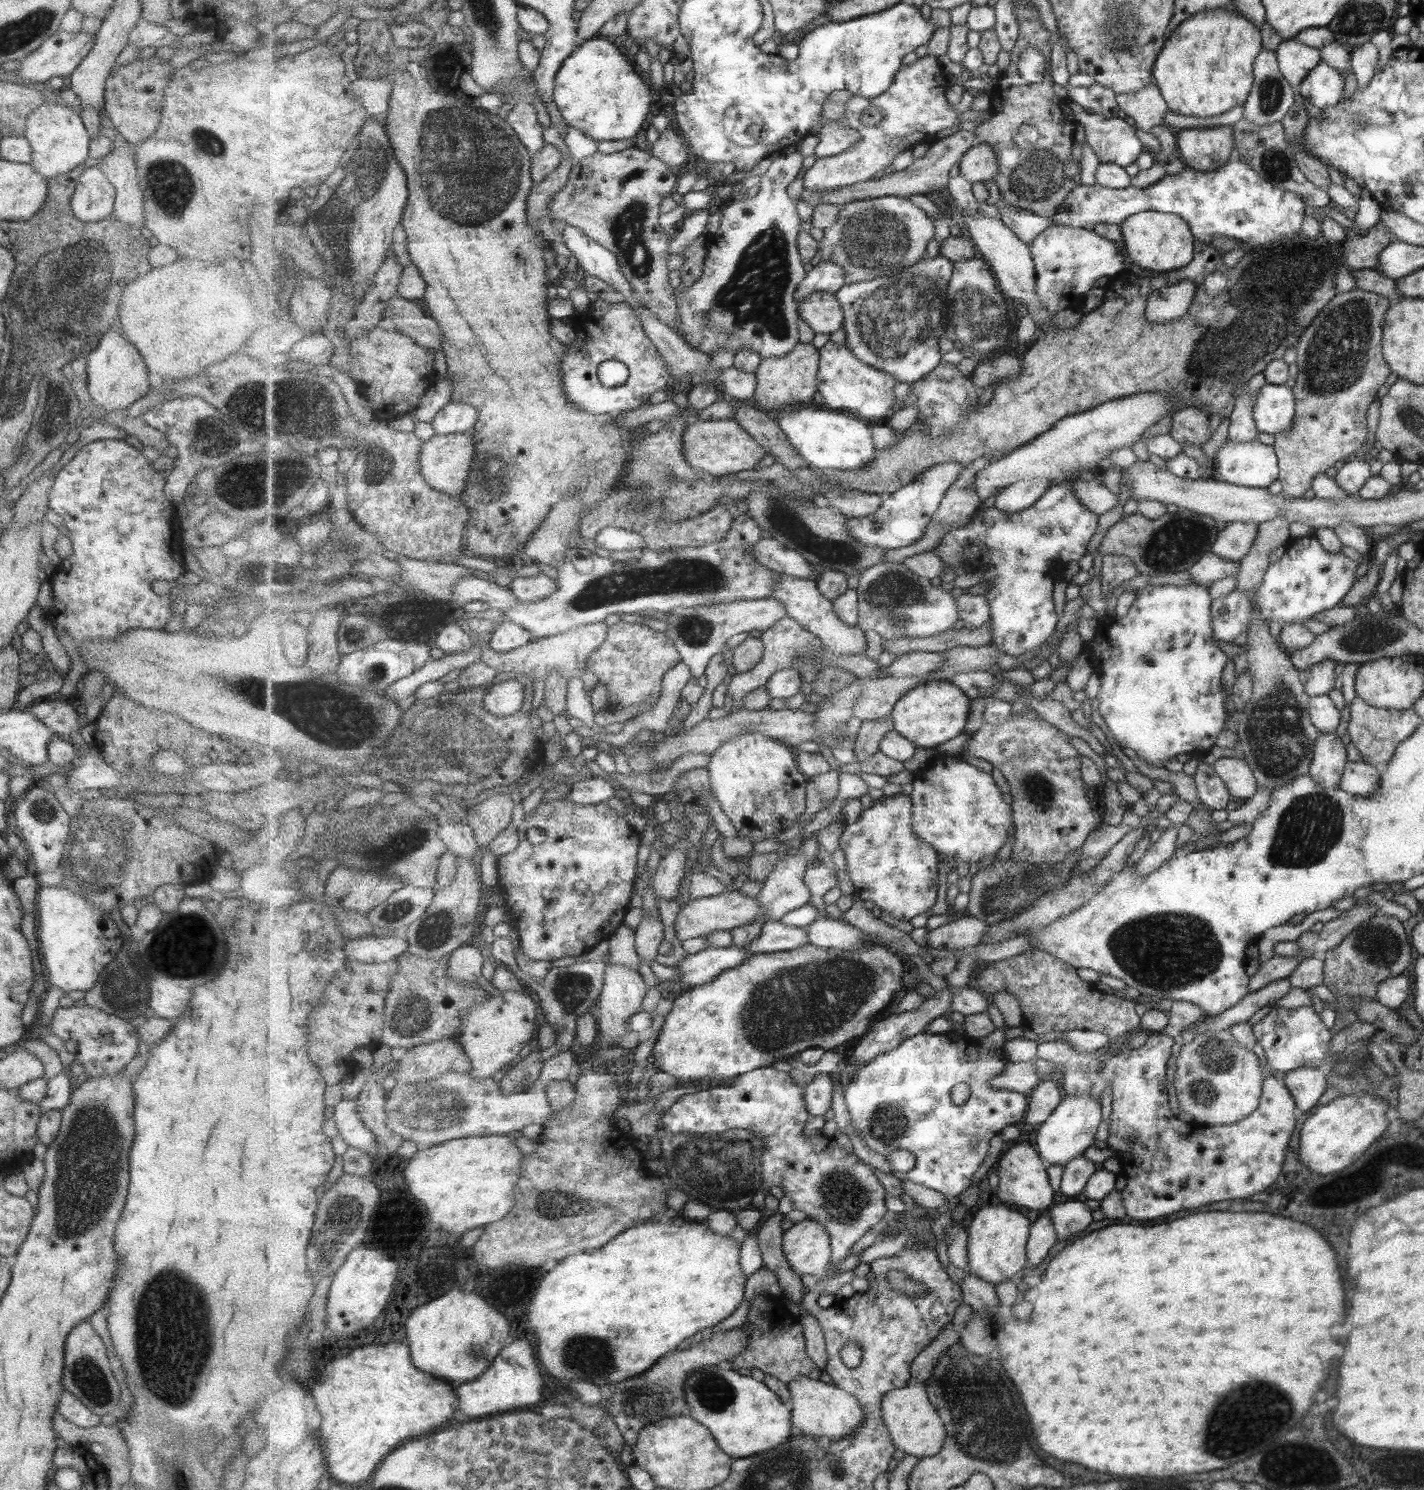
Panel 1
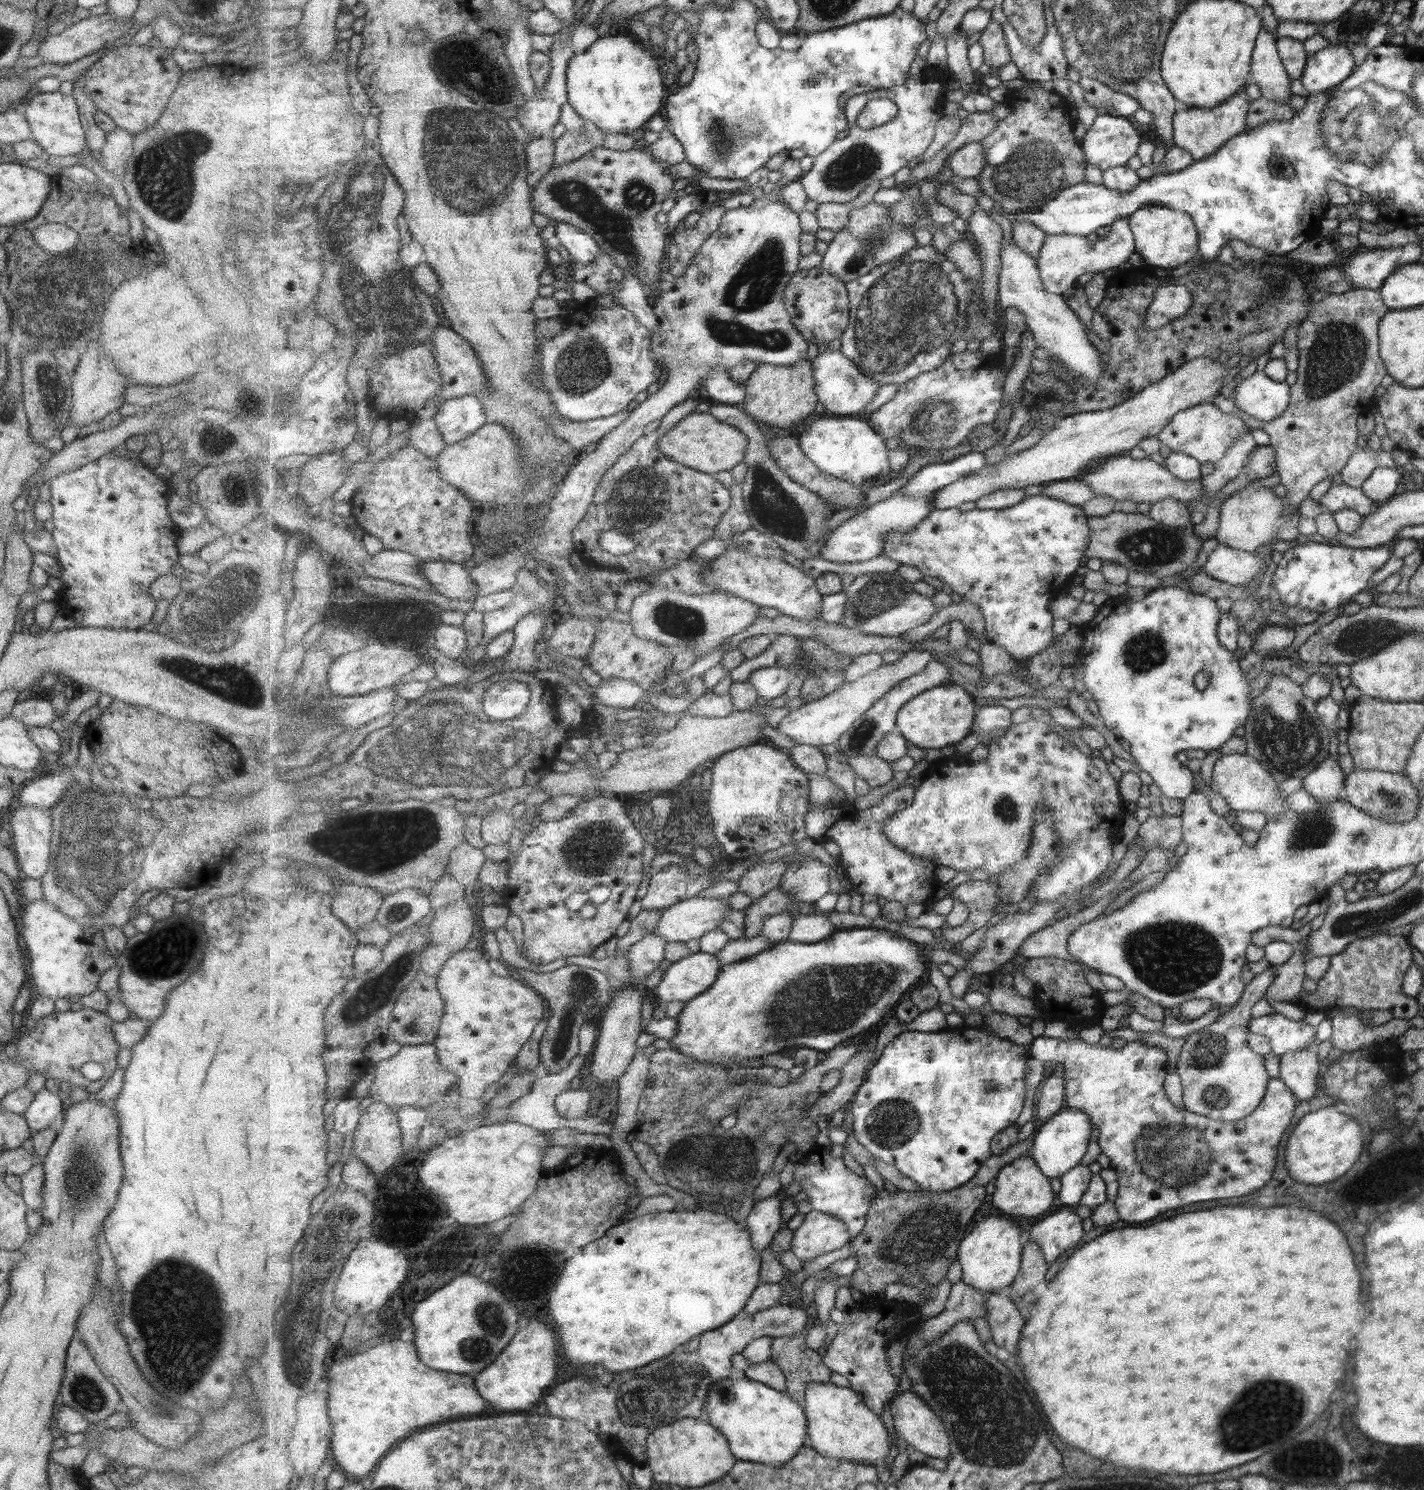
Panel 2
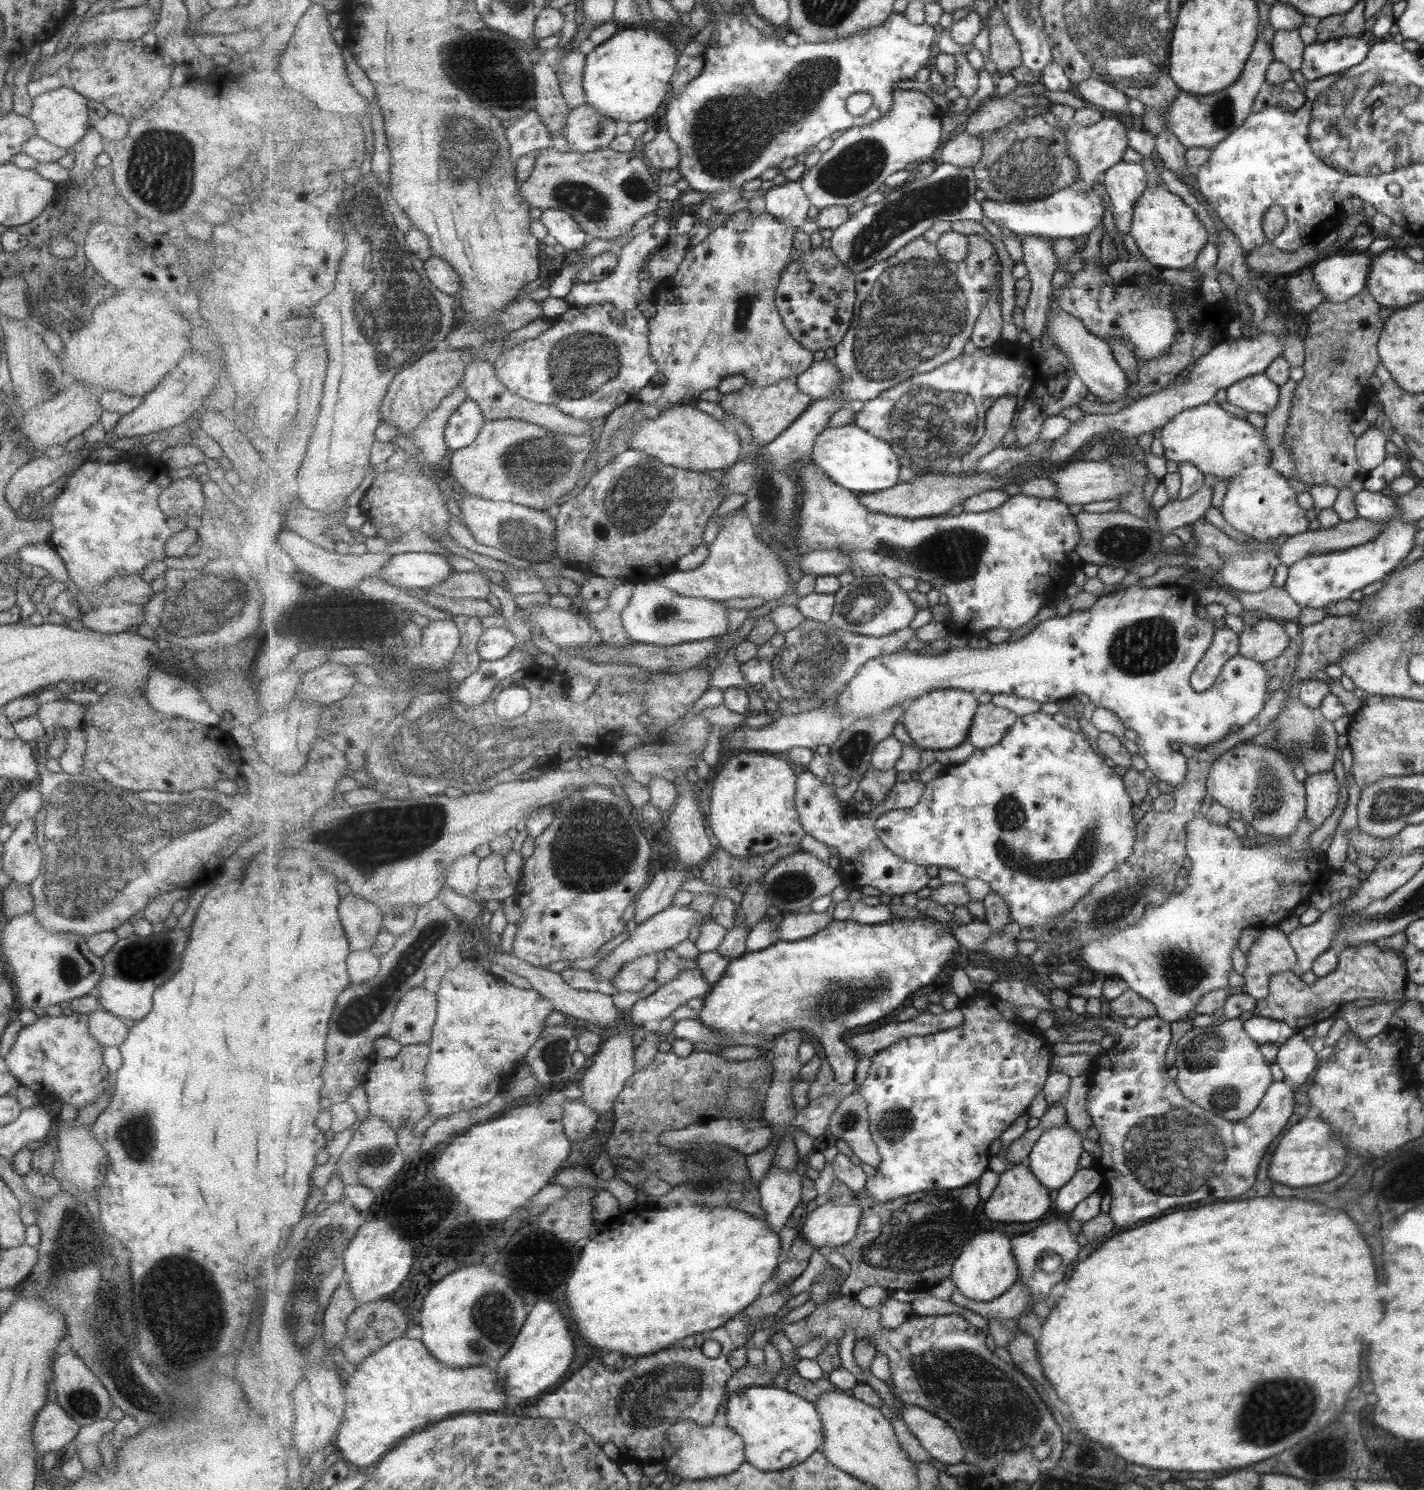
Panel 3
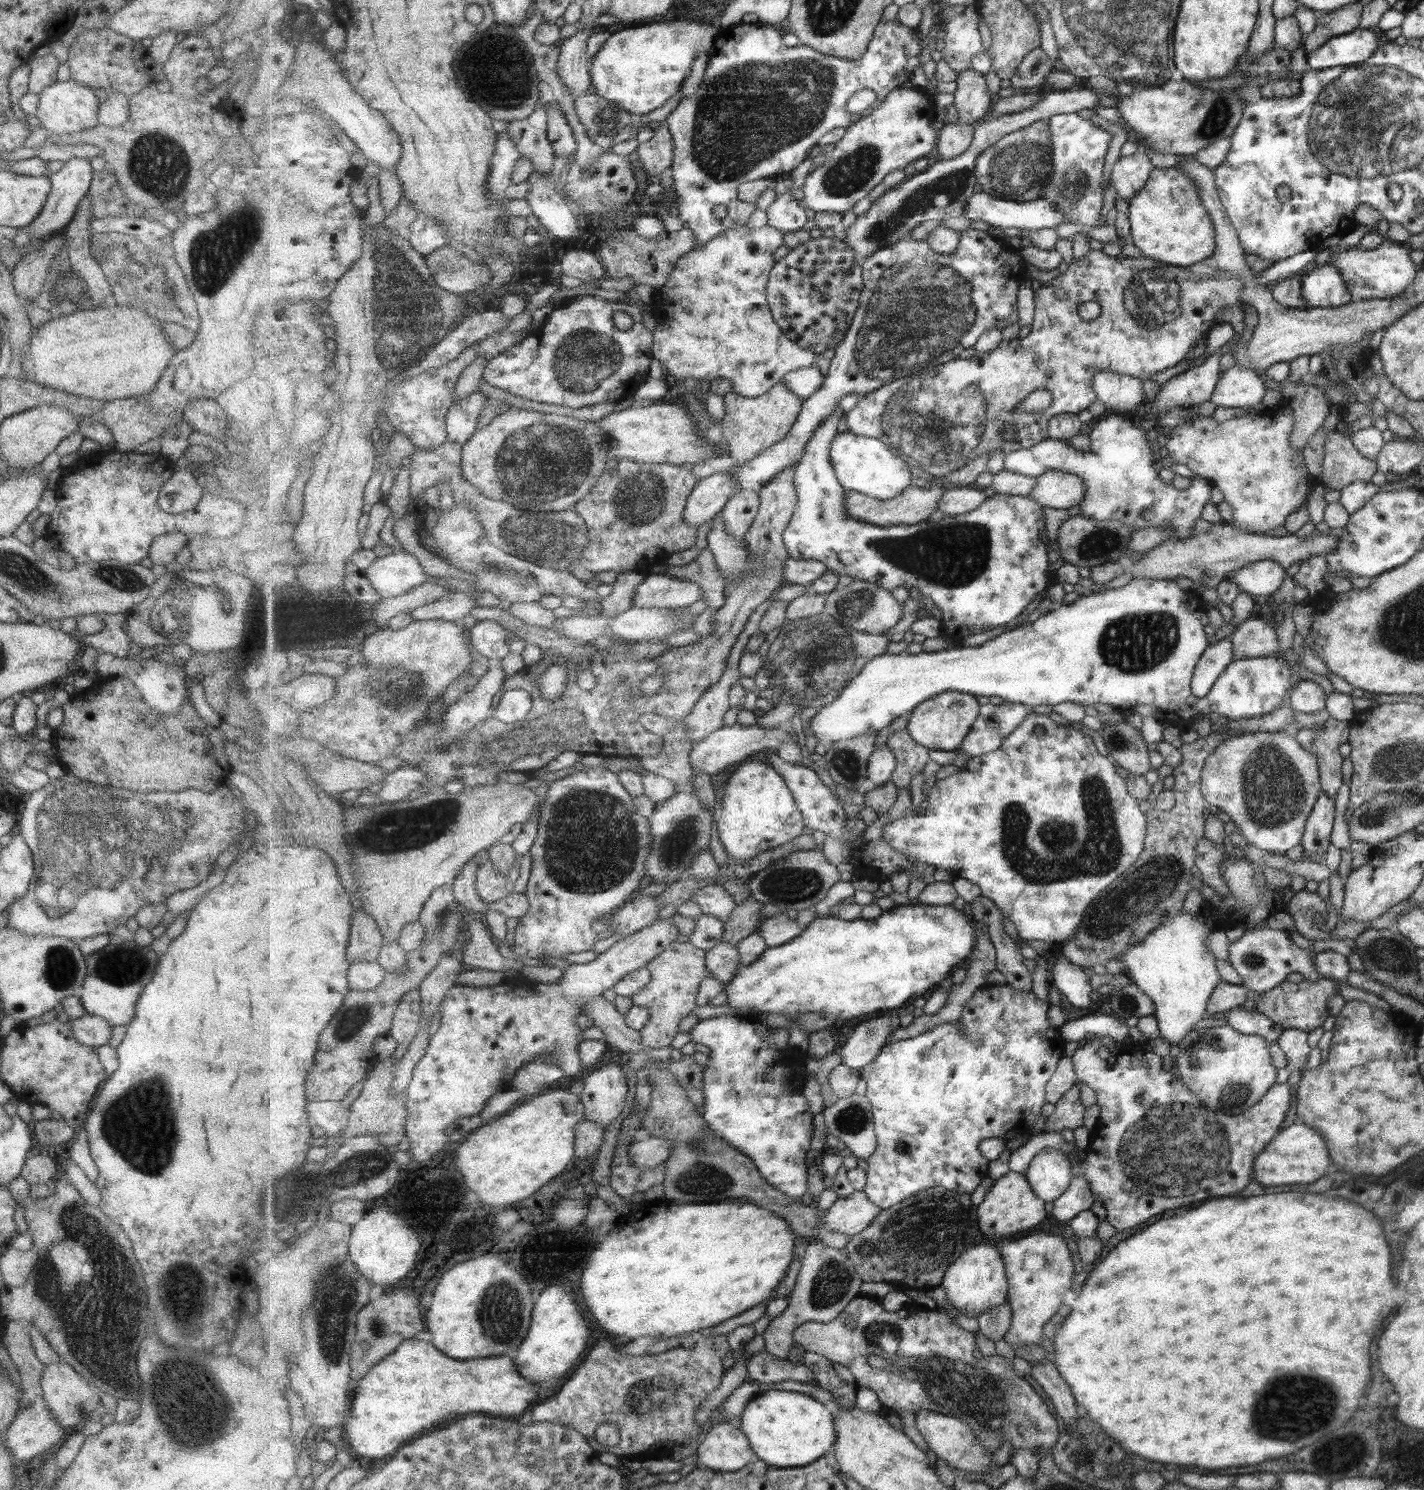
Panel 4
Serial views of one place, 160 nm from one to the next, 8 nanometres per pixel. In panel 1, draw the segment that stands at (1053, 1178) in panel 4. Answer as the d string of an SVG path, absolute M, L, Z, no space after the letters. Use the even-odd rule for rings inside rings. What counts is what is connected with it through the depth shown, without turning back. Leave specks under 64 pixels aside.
M1087 1093L1065 1096L1055 1112L1038 1127L1036 1146L1039 1155L1048 1164L1059 1164L1062 1168L1070 1161L1082 1155L1086 1148L1092 1146L1095 1136L1102 1134L1103 1122L1100 1115L1100 1103Z

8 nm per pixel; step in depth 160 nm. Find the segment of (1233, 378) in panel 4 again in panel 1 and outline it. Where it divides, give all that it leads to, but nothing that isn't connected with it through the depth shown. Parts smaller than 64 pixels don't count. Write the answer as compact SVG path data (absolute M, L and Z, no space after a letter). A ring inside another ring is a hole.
M1267 382L1254 392L1252 417L1258 431L1275 436L1289 430L1294 412L1291 388Z

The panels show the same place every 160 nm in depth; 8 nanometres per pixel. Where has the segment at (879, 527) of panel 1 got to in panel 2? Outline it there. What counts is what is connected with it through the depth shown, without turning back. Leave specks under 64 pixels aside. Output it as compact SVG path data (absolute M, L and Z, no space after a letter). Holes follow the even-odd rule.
M973 450L944 463L925 465L915 473L904 487L895 491L889 498L857 513L831 532L829 542L821 552L821 559L842 563L873 560L876 556L883 554L883 546L885 546L885 540L887 540L889 533L893 531L908 533L916 529L916 526L929 516L929 513L935 509L932 496L937 490L971 476L973 472L978 473L987 465L988 460L985 452Z

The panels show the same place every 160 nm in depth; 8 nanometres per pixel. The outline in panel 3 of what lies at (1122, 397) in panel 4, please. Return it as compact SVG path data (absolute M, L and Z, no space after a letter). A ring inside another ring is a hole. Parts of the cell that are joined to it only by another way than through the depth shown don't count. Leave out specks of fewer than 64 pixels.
M1050 306L1047 330L1052 334L1053 340L1057 342L1059 350L1070 358L1073 370L1076 371L1078 378L1081 378L1091 394L1098 396L1104 402L1113 402L1126 392L1131 376L1117 365L1108 344L1089 334L1079 319L1075 320L1060 310L1058 306Z

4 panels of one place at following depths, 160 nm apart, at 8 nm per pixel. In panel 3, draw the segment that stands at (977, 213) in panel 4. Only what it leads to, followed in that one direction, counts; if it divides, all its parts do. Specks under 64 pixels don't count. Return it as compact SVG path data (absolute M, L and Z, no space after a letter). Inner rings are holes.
M1074 183L1045 200L1017 204L1015 202L993 202L993 200L986 199L982 206L987 219L998 227L1005 227L1017 235L1072 239L1087 235L1097 224L1101 224L1103 212L1108 207L1108 203L1103 194L1097 194L1092 189L1085 192Z

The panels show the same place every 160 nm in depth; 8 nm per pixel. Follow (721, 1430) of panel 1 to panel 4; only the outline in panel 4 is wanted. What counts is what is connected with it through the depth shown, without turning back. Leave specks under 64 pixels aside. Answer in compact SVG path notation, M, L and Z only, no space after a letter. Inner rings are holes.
M767 1390L746 1404L738 1423L752 1442L757 1458L771 1466L797 1468L823 1458L838 1441L836 1418L825 1404L801 1392Z

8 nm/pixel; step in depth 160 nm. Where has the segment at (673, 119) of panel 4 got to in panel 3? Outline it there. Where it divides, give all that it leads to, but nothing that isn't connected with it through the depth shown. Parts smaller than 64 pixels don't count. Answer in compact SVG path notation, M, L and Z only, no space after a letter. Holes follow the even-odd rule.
M715 10L713 12L713 19L711 23L714 25L713 35L711 35L709 42L705 46L703 51L705 64L705 72L699 76L696 80L689 83L689 86L685 88L685 91L681 95L671 98L668 101L668 106L666 114L664 116L667 122L667 128L669 134L672 136L673 140L677 142L680 147L681 158L678 170L683 179L685 179L691 190L697 192L707 192L708 197L706 200L701 202L699 209L695 218L701 219L701 221L706 222L712 230L720 229L722 226L727 224L727 221L731 217L737 216L741 212L749 213L749 201L743 200L743 194L741 190L744 190L743 185L750 180L755 180L759 178L765 170L769 168L775 168L778 164L781 164L783 160L787 158L797 158L799 154L803 154L807 148L811 146L816 147L821 140L825 138L830 138L837 131L847 131L849 129L861 128L863 126L869 126L873 122L877 122L878 118L889 114L891 106L895 103L893 84L901 81L913 81L917 72L921 68L927 68L929 65L929 59L931 58L931 44L935 42L935 36L938 36L939 28L931 26L929 23L922 25L917 25L912 23L904 13L895 13L888 18L888 21L879 28L872 28L871 30L864 30L864 32L858 32L853 36L848 36L843 40L836 40L835 42L819 42L811 43L807 41L800 41L798 45L787 46L783 39L778 38L777 35L771 35L768 37L761 29L753 26L748 21L748 16L739 12L734 15L734 12L720 12ZM865 92L871 94L874 98L874 106L869 114L861 117L853 117L848 112L848 99L852 97L853 94Z

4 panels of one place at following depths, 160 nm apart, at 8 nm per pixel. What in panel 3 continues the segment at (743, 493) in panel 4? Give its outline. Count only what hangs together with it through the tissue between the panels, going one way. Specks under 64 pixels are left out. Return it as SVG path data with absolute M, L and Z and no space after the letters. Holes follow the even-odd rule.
M746 503L723 521L716 540L710 544L710 557L701 567L691 571L675 570L663 578L657 578L655 582L685 597L711 598L719 602L731 598L763 598L764 602L783 598L785 605L798 607L801 598L795 593L796 584L789 580L787 559L779 557L759 540Z

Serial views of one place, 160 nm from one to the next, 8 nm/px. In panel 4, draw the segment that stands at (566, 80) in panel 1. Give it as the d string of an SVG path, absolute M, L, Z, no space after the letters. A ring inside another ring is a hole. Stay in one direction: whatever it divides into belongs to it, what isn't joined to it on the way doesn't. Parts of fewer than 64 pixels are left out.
M689 19L617 31L591 64L592 87L601 98L613 100L632 115L660 110L681 93L693 62L701 52L712 52L722 29L721 25Z

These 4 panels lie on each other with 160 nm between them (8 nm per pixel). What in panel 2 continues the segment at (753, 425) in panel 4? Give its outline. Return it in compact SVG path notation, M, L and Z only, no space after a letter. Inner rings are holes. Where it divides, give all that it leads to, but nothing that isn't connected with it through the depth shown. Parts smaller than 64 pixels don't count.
M802 360L801 362L798 362L797 364L793 364L791 366L775 366L775 365L769 365L769 364L763 364L759 365L758 369L751 375L751 378L746 382L746 389L747 389L747 396L745 396L745 400L741 403L741 407L749 413L754 420L763 428L764 431L771 431L768 428L782 428L782 430L785 429L791 430L791 428L795 428L797 424L801 424L801 422L805 422L813 412L815 412L815 408L817 408L817 401L818 401L818 394L816 393L816 382L814 377L814 370L813 370L813 363L811 360Z

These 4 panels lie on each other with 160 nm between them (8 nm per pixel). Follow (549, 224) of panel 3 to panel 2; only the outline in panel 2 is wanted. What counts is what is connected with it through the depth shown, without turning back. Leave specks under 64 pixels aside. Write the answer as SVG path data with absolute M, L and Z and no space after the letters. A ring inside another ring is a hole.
M554 222L555 235L570 255L575 259L576 265L590 265L601 254L598 241L588 235L584 230L573 226L571 223Z

